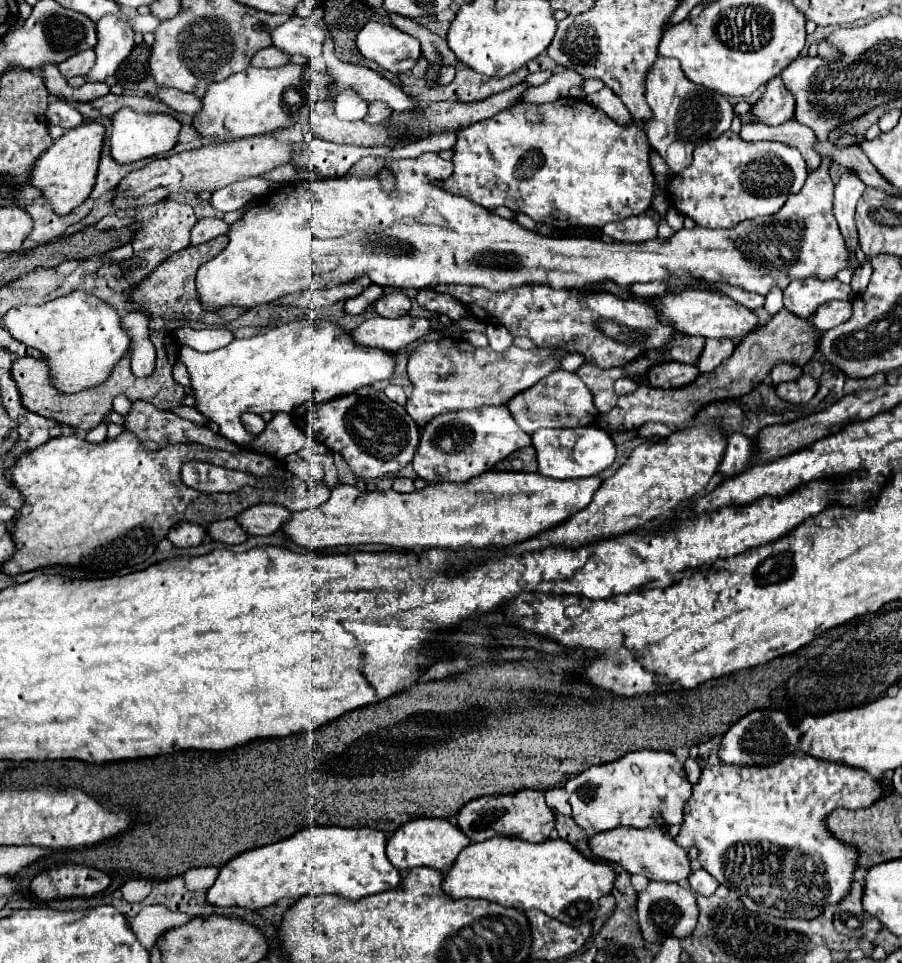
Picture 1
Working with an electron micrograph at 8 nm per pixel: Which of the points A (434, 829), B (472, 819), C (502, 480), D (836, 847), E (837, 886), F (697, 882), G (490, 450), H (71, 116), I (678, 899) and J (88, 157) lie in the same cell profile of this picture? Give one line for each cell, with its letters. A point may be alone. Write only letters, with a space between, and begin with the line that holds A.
A
B
C
D E
F
G
H
I
J

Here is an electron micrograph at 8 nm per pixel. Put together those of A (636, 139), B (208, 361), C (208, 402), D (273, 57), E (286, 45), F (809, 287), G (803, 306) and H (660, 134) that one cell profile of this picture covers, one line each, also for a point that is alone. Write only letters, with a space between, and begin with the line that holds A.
A
B C
D
E
F G
H

